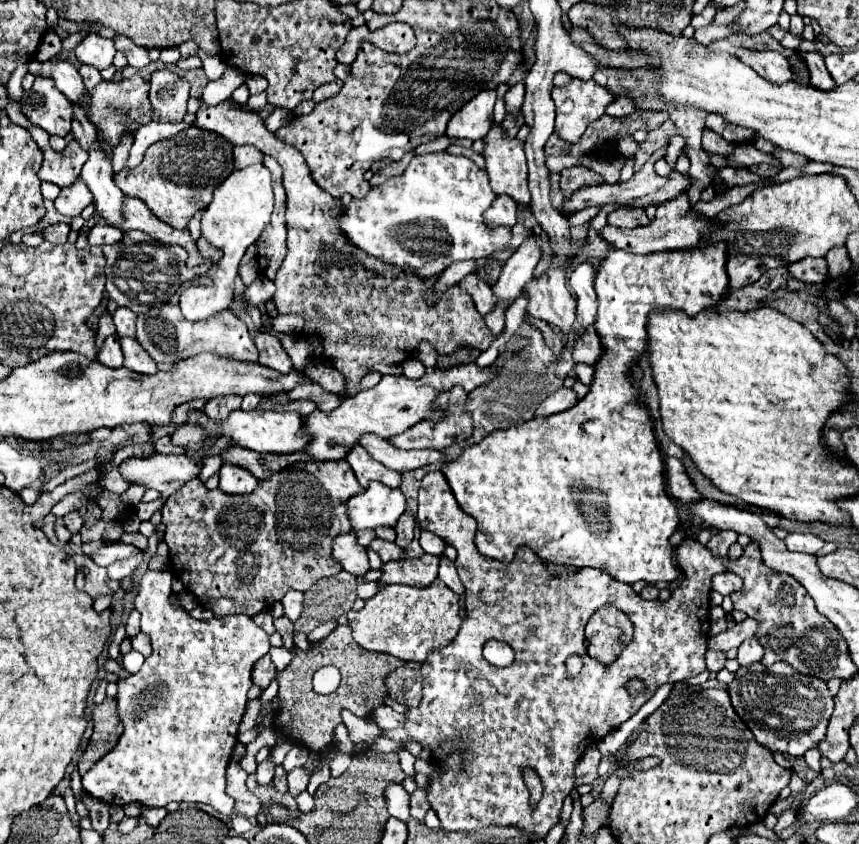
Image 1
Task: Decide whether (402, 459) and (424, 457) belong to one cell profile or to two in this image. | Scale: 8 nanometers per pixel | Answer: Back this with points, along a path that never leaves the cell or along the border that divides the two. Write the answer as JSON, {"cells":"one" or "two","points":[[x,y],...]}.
{"cells":"one","points":[[403,458]]}

